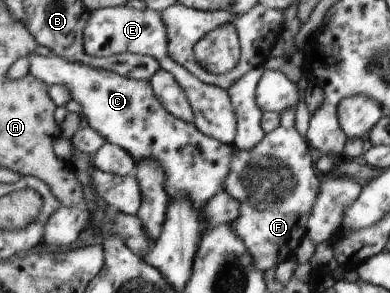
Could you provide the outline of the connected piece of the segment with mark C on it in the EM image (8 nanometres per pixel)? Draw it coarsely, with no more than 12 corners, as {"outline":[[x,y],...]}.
{"outline":[[42,50],[27,74],[64,84],[85,123],[201,216],[238,148],[172,114],[151,81]]}

